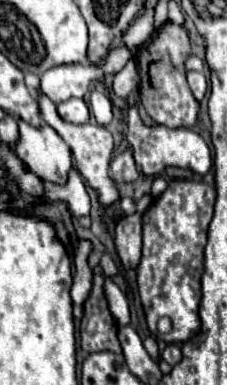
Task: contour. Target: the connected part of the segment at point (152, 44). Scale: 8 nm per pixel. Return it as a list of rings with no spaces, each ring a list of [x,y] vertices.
[[[166,20],[164,26],[154,36],[150,36],[150,40],[140,46],[136,54],[140,102],[154,122],[164,124],[168,128],[192,128],[198,122],[200,104],[192,96],[192,90],[186,80],[186,60],[190,54],[192,48],[186,30],[170,20]]]

